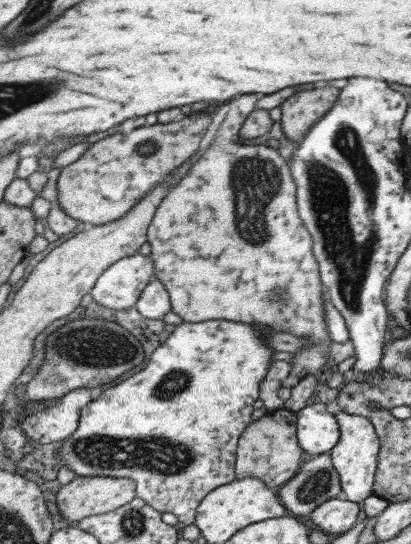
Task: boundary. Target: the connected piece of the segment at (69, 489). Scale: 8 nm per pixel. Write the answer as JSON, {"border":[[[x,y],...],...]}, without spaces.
{"border":[[[79,476],[61,486],[55,494],[55,505],[61,517],[70,522],[79,522],[79,520],[85,519],[85,516],[112,512],[127,505],[134,497],[136,497],[136,494],[133,480],[109,476]]]}

